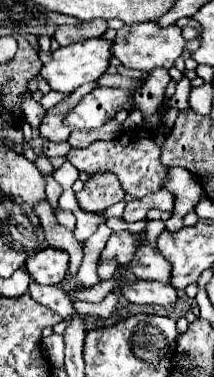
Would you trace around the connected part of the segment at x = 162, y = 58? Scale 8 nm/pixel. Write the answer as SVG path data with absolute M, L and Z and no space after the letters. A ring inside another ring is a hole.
M142 22L142 24L122 26L117 31L116 40L114 40L114 46L112 46L112 54L126 68L152 72L154 68L160 68L160 66L172 68L174 60L182 54L184 44L186 44L186 38L182 36L182 28L178 28L176 24L172 24L168 28L160 28L154 22Z

